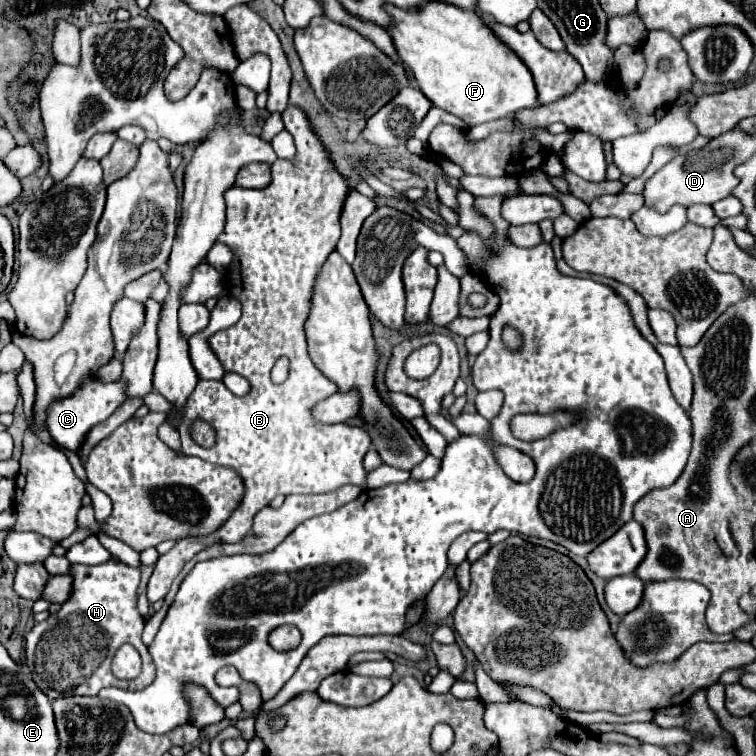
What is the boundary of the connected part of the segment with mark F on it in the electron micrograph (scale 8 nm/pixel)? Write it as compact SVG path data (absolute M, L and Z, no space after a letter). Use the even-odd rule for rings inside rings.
M429 1L421 11L389 7L389 13L397 19L397 27L391 31L397 53L411 69L423 95L435 107L453 113L473 127L485 121L513 117L525 107L539 105L535 83L525 63L521 63L473 11Z

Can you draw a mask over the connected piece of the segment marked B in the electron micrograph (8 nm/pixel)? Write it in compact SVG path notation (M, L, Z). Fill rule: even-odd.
M287 107L285 113L283 113L283 123L285 123L285 129L287 129L287 131L293 135L293 139L295 139L295 147L297 147L295 159L293 159L293 161L275 161L275 163L271 165L271 183L269 183L269 187L265 187L265 189L261 189L261 191L249 191L249 189L243 189L243 187L231 187L231 189L225 191L227 223L225 223L223 233L221 233L219 239L217 239L219 243L227 245L227 247L231 249L231 253L233 253L233 261L231 261L231 265L229 265L229 269L227 269L227 273L225 273L225 281L223 281L223 283L225 283L227 293L233 295L233 297L237 297L237 299L241 301L241 305L243 305L243 315L241 315L241 319L239 319L233 327L223 329L223 331L217 331L217 333L211 335L207 341L209 341L209 347L213 349L213 353L217 355L217 359L221 361L223 369L243 375L243 377L251 383L251 391L249 391L245 397L237 397L237 395L233 395L221 381L199 381L197 387L195 387L195 391L191 393L191 401L185 405L185 423L181 423L181 427L179 427L181 443L183 443L183 455L195 455L195 457L199 457L199 459L203 459L203 461L207 461L207 463L223 465L223 467L229 467L229 469L237 471L237 475L239 475L239 477L243 479L243 483L245 483L245 495L243 495L241 505L233 511L233 515L231 515L217 531L213 531L211 535L205 535L205 537L185 537L185 539L179 539L179 541L175 543L175 547L173 547L169 553L165 553L165 555L159 557L159 561L157 561L157 565L155 565L155 571L153 571L153 575L151 575L151 579L149 579L149 585L147 585L147 599L149 599L149 603L155 603L157 599L161 599L161 597L167 595L167 591L169 591L173 579L179 575L179 571L183 569L183 565L185 565L189 559L193 559L193 555L197 555L197 553L203 551L205 547L211 547L213 543L221 543L221 541L223 541L223 543L237 543L239 539L243 539L245 533L251 531L251 521L253 521L255 513L257 513L259 509L267 507L277 495L289 495L289 493L329 493L329 491L333 491L333 489L337 489L337 487L341 487L341 485L347 485L347 483L353 483L353 485L365 489L363 457L365 457L367 449L371 447L371 437L369 437L367 431L357 429L357 427L353 427L353 425L345 425L345 423L323 425L323 423L317 423L317 421L313 419L313 407L315 407L321 399L327 399L329 395L337 393L337 385L335 385L331 379L327 379L327 377L313 365L313 361L309 359L309 355L307 355L305 331L303 331L303 323L305 323L307 311L309 311L309 299L311 299L313 279L315 279L317 271L321 269L321 265L325 263L327 255L329 255L329 253L335 249L335 245L337 245L337 239L339 239L339 215L341 215L341 207L343 207L343 203L345 203L345 195L349 193L349 187L347 187L347 181L333 169L331 161L327 159L327 153L325 153L323 145L319 143L319 139L315 137L315 133L309 129L309 121L307 121L307 117L305 117L305 113L303 113L301 109L297 109L297 107ZM283 355L289 357L289 361L291 361L291 365L289 365L289 379L287 379L283 385L275 385L275 383L271 381L269 373L271 373L273 363L275 363L279 357L283 357ZM197 419L209 423L209 425L215 429L217 441L215 441L213 447L201 447L201 445L197 445L197 443L193 441L193 437L191 437L191 425L193 425Z

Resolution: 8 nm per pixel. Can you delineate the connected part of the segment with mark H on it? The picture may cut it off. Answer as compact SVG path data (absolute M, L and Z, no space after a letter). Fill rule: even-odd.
M111 557L101 565L75 563L71 565L69 575L73 577L73 587L67 603L45 621L35 623L35 627L25 635L25 649L35 649L37 687L49 699L97 695L103 687L119 687L127 691L145 689L155 679L155 663L141 641L145 619L137 611L139 569ZM123 643L131 643L143 659L141 675L131 681L117 679L111 673L111 659Z

